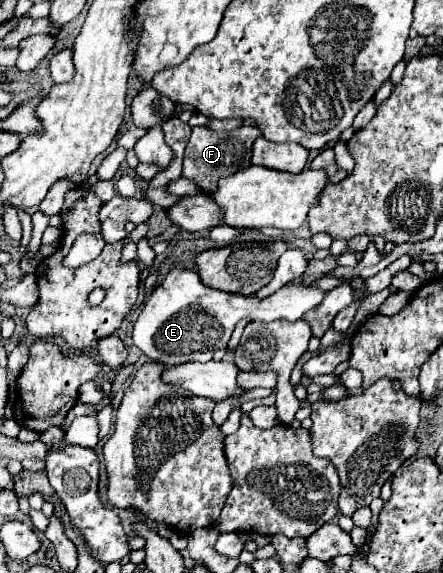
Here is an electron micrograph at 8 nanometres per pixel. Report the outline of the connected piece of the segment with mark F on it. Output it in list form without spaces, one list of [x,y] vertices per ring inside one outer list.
[[[206,126],[192,128],[190,142],[184,152],[184,178],[196,180],[204,192],[214,192],[220,176],[230,176],[250,164],[252,144],[262,132],[256,126],[240,126],[230,132],[214,132]]]

